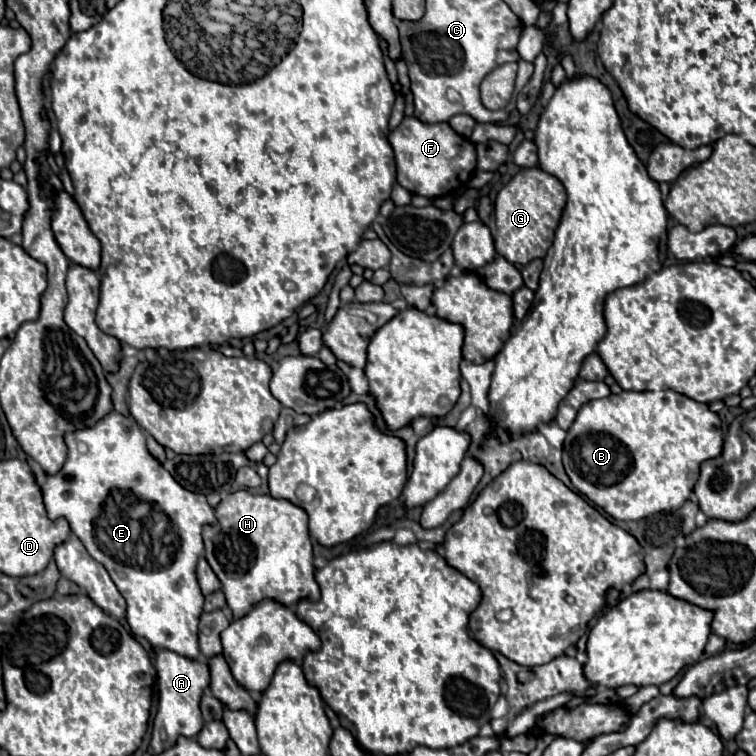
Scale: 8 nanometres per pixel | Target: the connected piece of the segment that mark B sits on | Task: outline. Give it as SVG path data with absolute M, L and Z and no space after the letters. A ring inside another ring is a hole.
M674 390L622 392L622 394L610 394L610 396L600 398L600 400L590 400L578 410L578 416L576 416L574 424L568 428L568 434L564 440L564 468L566 468L566 474L568 474L570 482L574 484L574 488L580 494L584 494L588 500L592 500L596 506L604 508L604 512L608 512L612 518L616 518L616 520L642 520L642 518L648 518L656 512L678 510L690 498L690 492L700 476L700 464L704 460L716 458L720 452L722 452L722 422L718 418L718 414L708 408L708 404L700 404L684 394L674 392Z

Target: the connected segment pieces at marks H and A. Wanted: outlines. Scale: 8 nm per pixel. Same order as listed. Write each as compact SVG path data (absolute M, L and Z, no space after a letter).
M238 490L216 506L216 518L218 518L216 526L204 528L206 560L222 584L222 590L226 594L226 604L232 610L234 618L246 616L260 600L266 598L282 606L292 606L300 600L318 602L320 590L314 580L308 514L302 508L294 506L288 500L276 500L270 494L250 494L246 490Z
M160 650L156 652L156 672L158 672L158 688L160 688L160 702L158 702L158 712L154 718L154 728L152 728L152 742L150 748L154 754L162 754L164 750L176 746L178 736L186 738L196 738L198 732L202 730L202 714L200 714L200 696L204 688L208 688L210 676L206 670L204 662L192 662L180 654Z

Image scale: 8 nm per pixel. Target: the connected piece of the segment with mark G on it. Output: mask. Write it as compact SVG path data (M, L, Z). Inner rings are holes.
M538 166L522 168L496 196L496 252L512 264L528 264L534 258L544 258L552 246L564 204L566 190L558 178Z

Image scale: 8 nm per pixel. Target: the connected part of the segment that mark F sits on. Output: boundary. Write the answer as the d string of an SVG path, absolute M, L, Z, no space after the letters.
M404 118L402 124L390 132L390 146L396 156L396 180L412 194L426 198L448 196L464 186L476 166L476 150L466 138L454 134L446 122L424 124L418 118Z

